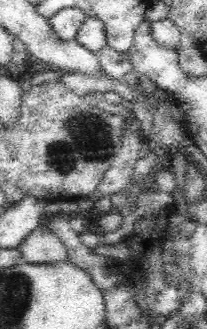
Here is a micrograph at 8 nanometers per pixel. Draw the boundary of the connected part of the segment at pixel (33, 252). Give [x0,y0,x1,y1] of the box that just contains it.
[18,227,69,265]

